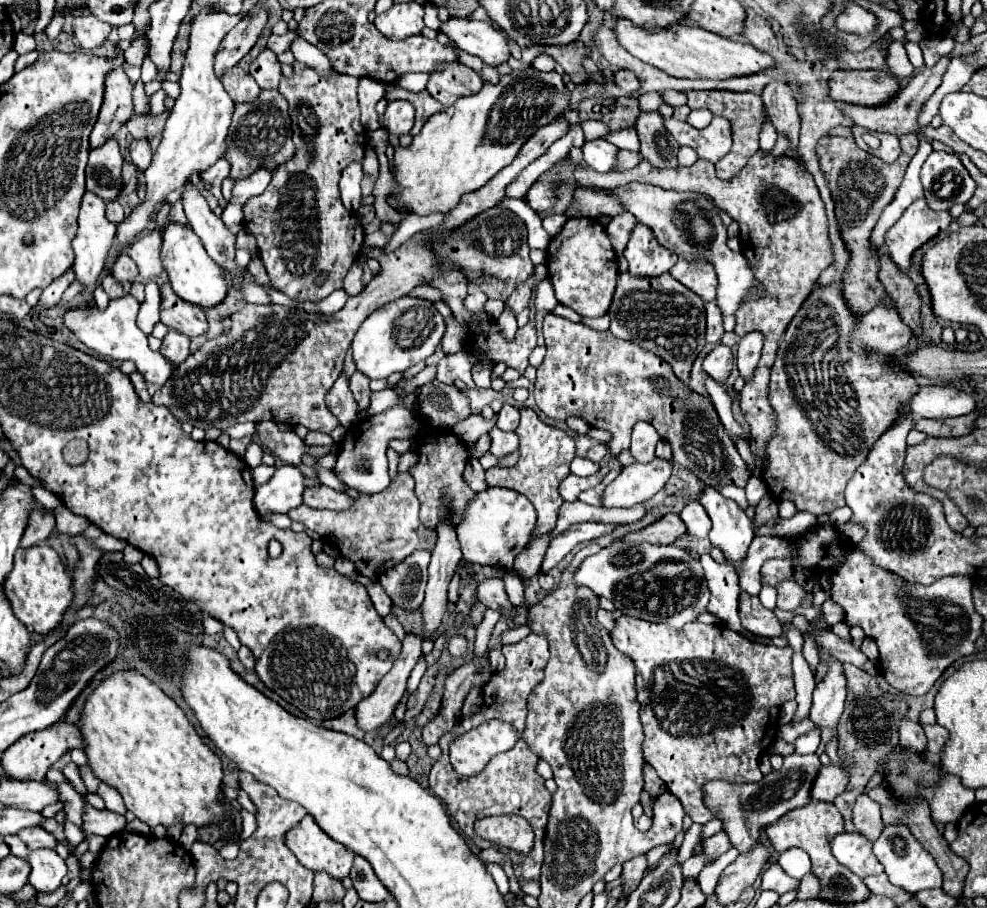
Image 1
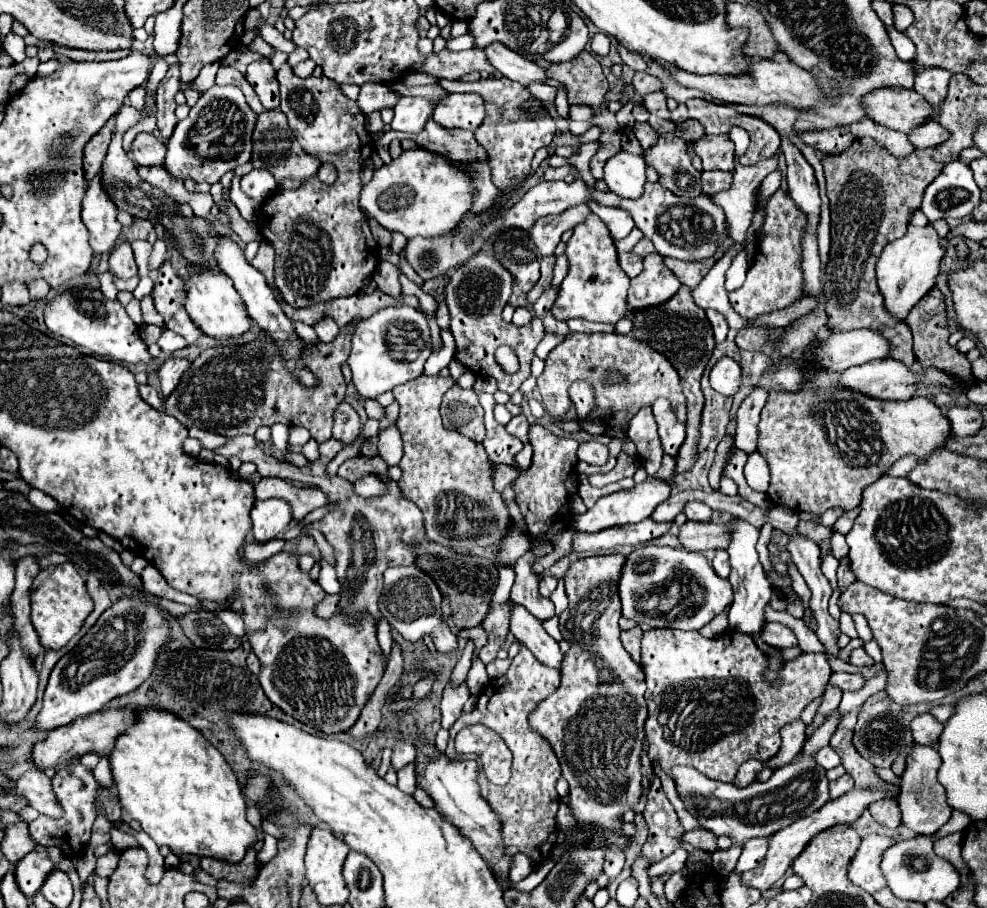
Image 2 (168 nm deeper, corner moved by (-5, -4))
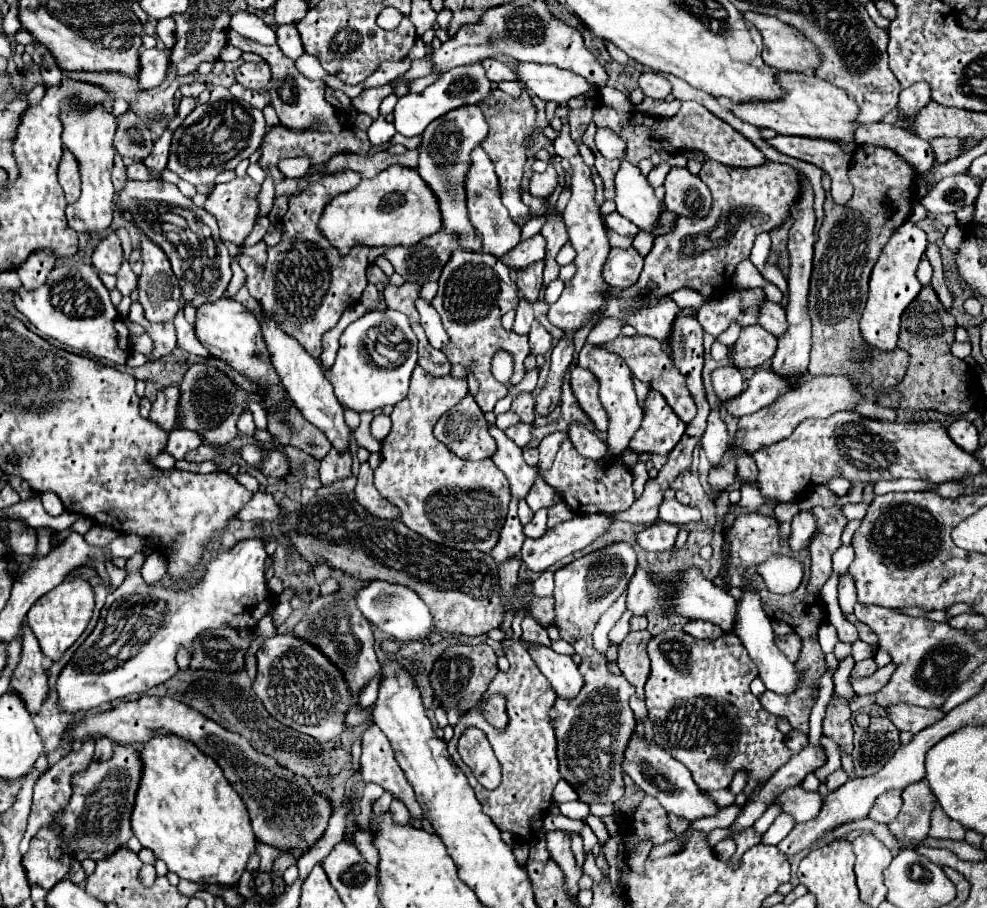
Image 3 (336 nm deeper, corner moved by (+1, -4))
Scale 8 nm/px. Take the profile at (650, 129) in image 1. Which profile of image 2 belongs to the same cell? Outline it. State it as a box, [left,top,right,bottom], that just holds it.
[646,134,702,196]

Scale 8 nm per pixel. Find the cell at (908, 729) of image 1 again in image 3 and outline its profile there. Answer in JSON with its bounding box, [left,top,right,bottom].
[888,778,936,844]

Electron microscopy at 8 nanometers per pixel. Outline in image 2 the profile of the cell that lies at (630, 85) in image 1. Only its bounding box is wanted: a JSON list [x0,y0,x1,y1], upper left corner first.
[632,72,662,94]

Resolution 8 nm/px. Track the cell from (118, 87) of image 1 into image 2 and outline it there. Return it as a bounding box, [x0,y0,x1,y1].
[82,118,114,180]

